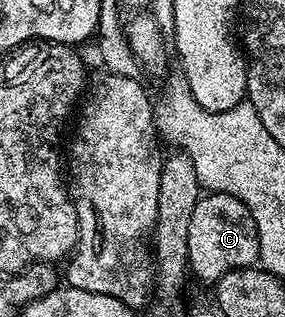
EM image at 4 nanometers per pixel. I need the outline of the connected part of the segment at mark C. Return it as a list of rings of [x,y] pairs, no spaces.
[[[226,193],[204,194],[191,213],[187,235],[190,270],[214,284],[235,269],[252,268],[259,260],[258,228],[245,203]]]

